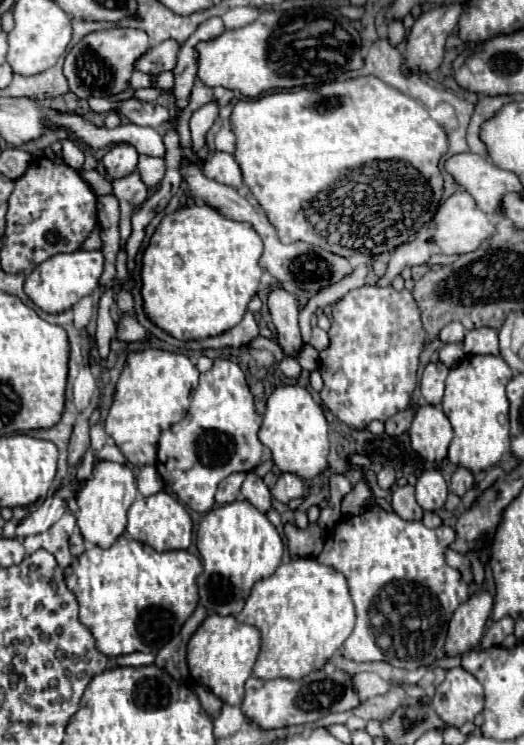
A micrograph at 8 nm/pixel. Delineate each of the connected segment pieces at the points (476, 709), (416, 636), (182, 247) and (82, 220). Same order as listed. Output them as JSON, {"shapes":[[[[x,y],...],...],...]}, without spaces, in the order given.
{"shapes":[[[[461,666],[451,668],[447,670],[445,680],[437,686],[431,704],[447,726],[461,728],[465,722],[473,722],[473,718],[483,710],[483,686]]],[[[371,506],[359,516],[347,516],[335,526],[335,530],[331,530],[317,560],[343,572],[355,602],[357,624],[341,646],[341,654],[345,658],[355,662],[383,660],[397,668],[415,670],[419,666],[431,666],[443,656],[449,620],[457,606],[469,598],[469,588],[459,570],[445,562],[445,550],[453,540],[455,530],[449,526],[429,530],[423,522],[407,522],[395,512],[385,512],[381,506]]],[[[195,202],[193,206],[179,208],[177,212],[167,214],[155,234],[147,250],[143,252],[143,302],[147,316],[165,332],[179,340],[201,340],[209,336],[219,336],[233,326],[237,326],[247,310],[247,304],[259,290],[261,274],[265,272],[259,264],[263,252],[263,242],[247,222],[235,222],[219,214],[217,208]]],[[[49,158],[35,160],[25,176],[15,180],[15,190],[9,196],[9,210],[7,210],[7,226],[3,234],[3,248],[1,248],[1,264],[3,272],[7,274],[29,274],[35,266],[45,262],[47,258],[59,252],[75,252],[79,250],[81,242],[89,236],[97,222],[97,208],[95,208],[95,192],[89,184],[67,164],[59,166]]]]}

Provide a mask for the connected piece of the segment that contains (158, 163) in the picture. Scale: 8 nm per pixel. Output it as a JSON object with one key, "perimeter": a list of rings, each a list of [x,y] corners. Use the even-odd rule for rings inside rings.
{"perimeter":[[[139,156],[139,164],[137,164],[141,178],[147,186],[157,186],[163,180],[165,174],[165,162],[163,158],[155,158],[155,156]]]}

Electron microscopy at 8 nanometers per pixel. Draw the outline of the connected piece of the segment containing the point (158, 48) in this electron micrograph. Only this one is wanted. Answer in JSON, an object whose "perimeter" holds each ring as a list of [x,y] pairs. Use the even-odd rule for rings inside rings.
{"perimeter":[[[165,40],[161,44],[155,44],[149,48],[149,52],[145,52],[145,56],[141,56],[141,60],[137,60],[135,70],[149,74],[173,70],[177,52],[179,52],[179,44],[175,40]]]}

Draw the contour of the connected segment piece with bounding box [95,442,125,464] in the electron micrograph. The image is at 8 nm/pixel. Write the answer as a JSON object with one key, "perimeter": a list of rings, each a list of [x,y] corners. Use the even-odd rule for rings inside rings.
{"perimeter":[[[113,442],[105,444],[105,446],[103,446],[103,450],[99,450],[95,458],[97,458],[97,460],[111,460],[111,462],[119,462],[119,464],[123,464],[123,462],[125,462],[125,456],[121,454],[121,450],[119,450]]]}

